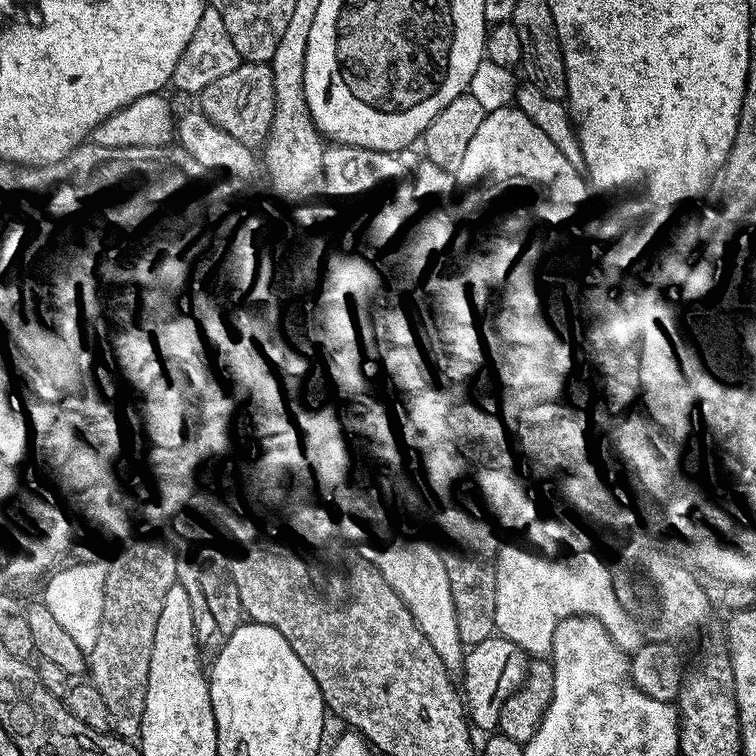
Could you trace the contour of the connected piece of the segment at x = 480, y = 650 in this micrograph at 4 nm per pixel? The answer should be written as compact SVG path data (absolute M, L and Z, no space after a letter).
M494 634L486 638L486 642L478 642L471 645L464 653L464 690L462 688L462 700L466 705L466 716L470 721L471 727L476 728L483 734L492 734L500 727L500 715L502 706L510 694L514 694L524 681L523 671L515 672L508 668L511 660L525 659L526 653L522 651L514 642L510 642L506 637Z

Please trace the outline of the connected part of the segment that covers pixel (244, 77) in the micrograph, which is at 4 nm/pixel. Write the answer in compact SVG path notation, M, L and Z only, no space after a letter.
M242 62L230 74L210 82L198 93L199 111L214 126L253 150L263 145L270 134L270 122L274 118L274 74L271 63L250 64Z

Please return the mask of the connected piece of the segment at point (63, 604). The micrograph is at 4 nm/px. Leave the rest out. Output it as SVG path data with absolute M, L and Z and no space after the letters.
M88 560L85 564L72 564L69 568L61 567L53 571L47 577L48 585L44 588L42 602L50 614L74 643L78 650L85 654L94 650L94 642L98 642L98 626L102 626L102 598L106 586L106 574L108 573L108 560Z

